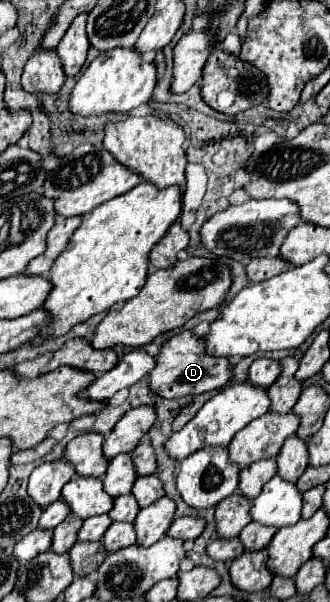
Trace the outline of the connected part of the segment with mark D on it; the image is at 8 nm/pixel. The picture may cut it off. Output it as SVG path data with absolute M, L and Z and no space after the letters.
M182 331L162 345L156 357L156 367L150 373L150 387L162 397L186 397L206 391L216 391L234 379L234 365L226 357L214 357L206 353L204 337L196 337L192 331Z

